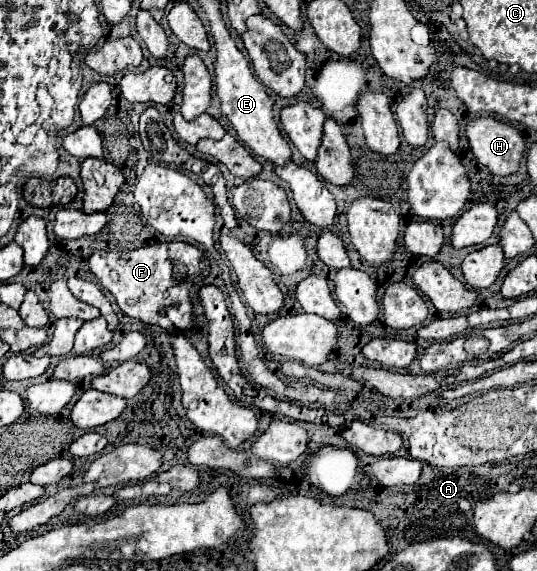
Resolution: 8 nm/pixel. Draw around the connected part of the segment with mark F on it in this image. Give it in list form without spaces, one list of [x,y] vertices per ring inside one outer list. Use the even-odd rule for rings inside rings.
[[[155,243],[127,253],[95,251],[89,259],[91,273],[101,281],[101,285],[115,297],[119,309],[133,319],[139,319],[149,325],[157,325],[165,331],[189,331],[195,327],[193,303],[189,299],[189,289],[197,279],[199,281],[209,273],[207,255],[189,243]],[[173,261],[181,261],[189,273],[183,283],[175,283],[171,277]]]

